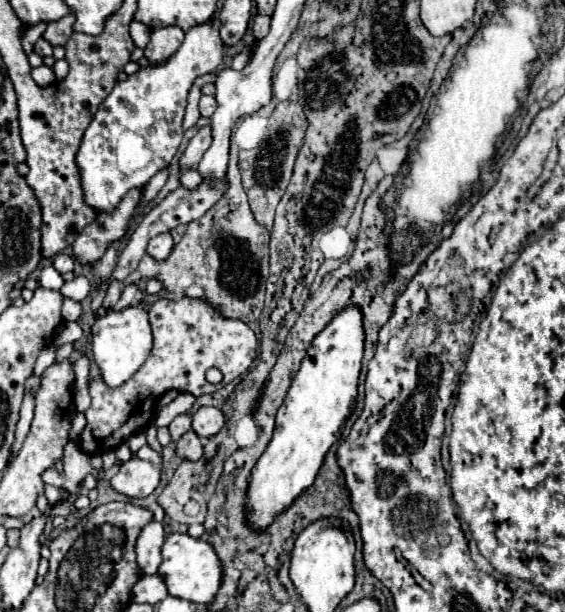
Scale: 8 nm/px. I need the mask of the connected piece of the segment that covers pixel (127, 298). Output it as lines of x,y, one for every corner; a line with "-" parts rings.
130,285
130,287
128,287
128,293
124,291
118,303
115,306
111,307
110,309
107,309
106,312
110,313
113,311
126,309
126,307
130,307
130,305
132,305
132,303
136,301
136,293
138,293
138,291
136,291
136,287
134,287
134,285

